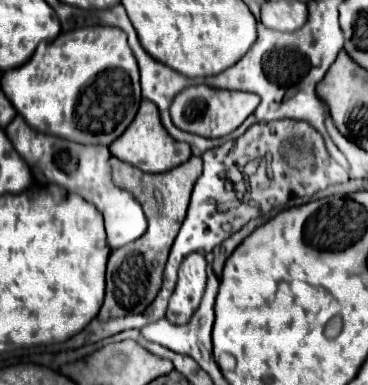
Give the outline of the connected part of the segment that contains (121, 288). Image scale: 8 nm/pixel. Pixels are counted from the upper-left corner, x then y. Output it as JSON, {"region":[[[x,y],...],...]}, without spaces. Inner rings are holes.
{"region":[[[192,156],[190,160],[186,160],[186,164],[180,164],[162,174],[146,174],[118,158],[110,158],[110,164],[114,184],[132,192],[142,204],[148,220],[148,230],[144,232],[144,236],[140,236],[140,240],[134,240],[124,248],[116,248],[116,252],[110,254],[106,272],[106,298],[98,314],[102,320],[126,314],[142,314],[146,306],[156,298],[162,284],[162,272],[168,260],[170,246],[184,222],[194,182],[202,174],[200,156]]]}

